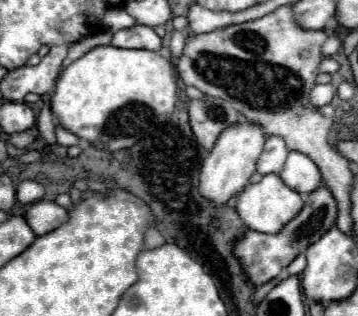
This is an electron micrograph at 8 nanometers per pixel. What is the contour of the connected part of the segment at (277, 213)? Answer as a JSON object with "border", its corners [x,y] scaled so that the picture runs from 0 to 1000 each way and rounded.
{"border":[[[746,551],[735,557],[729,576],[718,582],[696,582],[668,620],[662,620],[662,677],[673,684],[673,696],[684,703],[684,715],[718,728],[718,734],[779,734],[818,684],[830,684],[830,671],[846,658],[846,633],[841,620],[813,601],[807,589],[791,582],[791,570],[774,551]]]}

